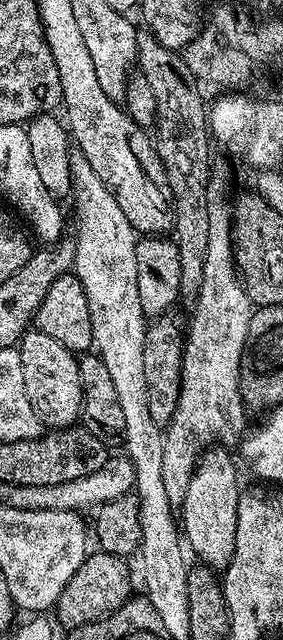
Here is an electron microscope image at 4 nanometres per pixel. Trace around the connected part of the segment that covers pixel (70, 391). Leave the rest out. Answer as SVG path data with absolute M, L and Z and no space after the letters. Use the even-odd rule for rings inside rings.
M35 330L24 333L20 339L18 351L22 358L22 383L26 386L26 398L30 398L30 406L52 430L67 430L80 420L80 407L82 406L82 386L78 382L79 359L62 342L50 338L50 334L42 334Z

